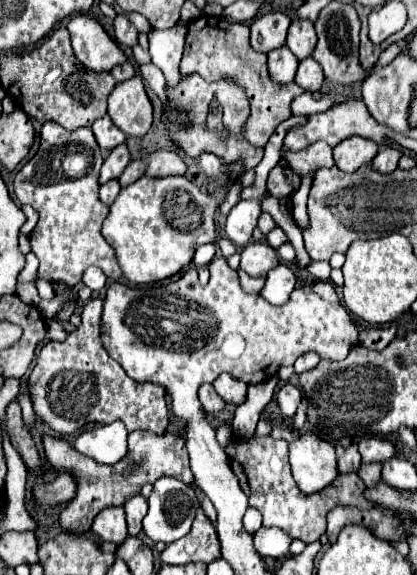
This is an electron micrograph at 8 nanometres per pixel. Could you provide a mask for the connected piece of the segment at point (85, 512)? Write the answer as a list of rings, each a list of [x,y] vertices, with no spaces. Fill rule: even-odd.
[[[143,430],[131,432],[127,456],[113,466],[99,464],[91,458],[85,458],[83,454],[77,456],[73,446],[61,438],[45,436],[43,446],[45,446],[47,460],[55,468],[65,468],[65,470],[73,472],[73,476],[77,478],[77,496],[67,504],[67,508],[61,512],[61,518],[59,518],[61,528],[67,532],[73,532],[73,534],[79,534],[79,532],[83,534],[83,532],[91,530],[91,522],[93,522],[95,514],[99,514],[107,506],[123,506],[127,498],[141,492],[141,486],[145,482],[159,480],[161,476],[173,476],[189,486],[195,484],[195,478],[189,470],[185,436],[171,434],[171,432],[165,432],[161,436],[157,436],[153,432],[143,432]]]

